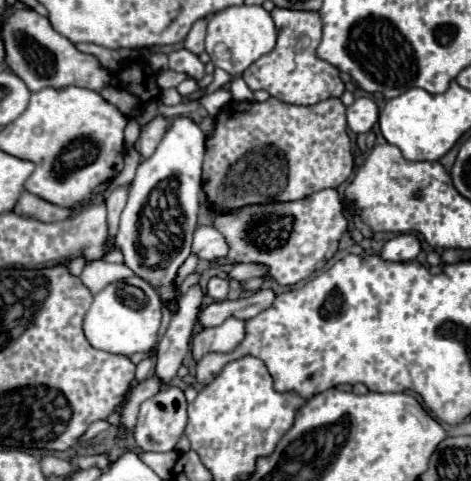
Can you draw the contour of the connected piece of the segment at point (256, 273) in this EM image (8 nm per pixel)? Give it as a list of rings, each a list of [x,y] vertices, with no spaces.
[[[248,263],[248,265],[234,265],[232,271],[228,273],[230,279],[236,279],[236,281],[246,281],[246,279],[252,279],[252,277],[264,277],[266,275],[266,267],[264,265],[254,265],[254,263]]]

